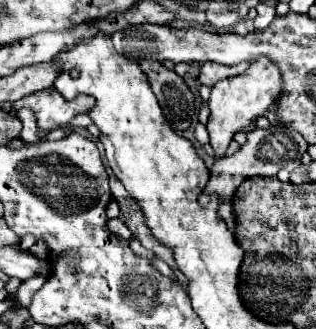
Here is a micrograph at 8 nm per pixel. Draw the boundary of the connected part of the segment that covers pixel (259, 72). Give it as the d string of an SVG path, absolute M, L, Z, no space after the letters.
M258 59L242 75L230 77L230 79L222 79L220 83L216 83L212 87L212 95L208 99L210 117L208 117L206 129L208 129L210 145L212 145L214 153L216 153L216 157L224 157L232 137L238 131L244 131L260 115L264 115L268 111L268 107L278 97L278 91L282 87L280 83L282 83L282 79L280 79L278 67L274 67L274 63L270 63L270 59Z

